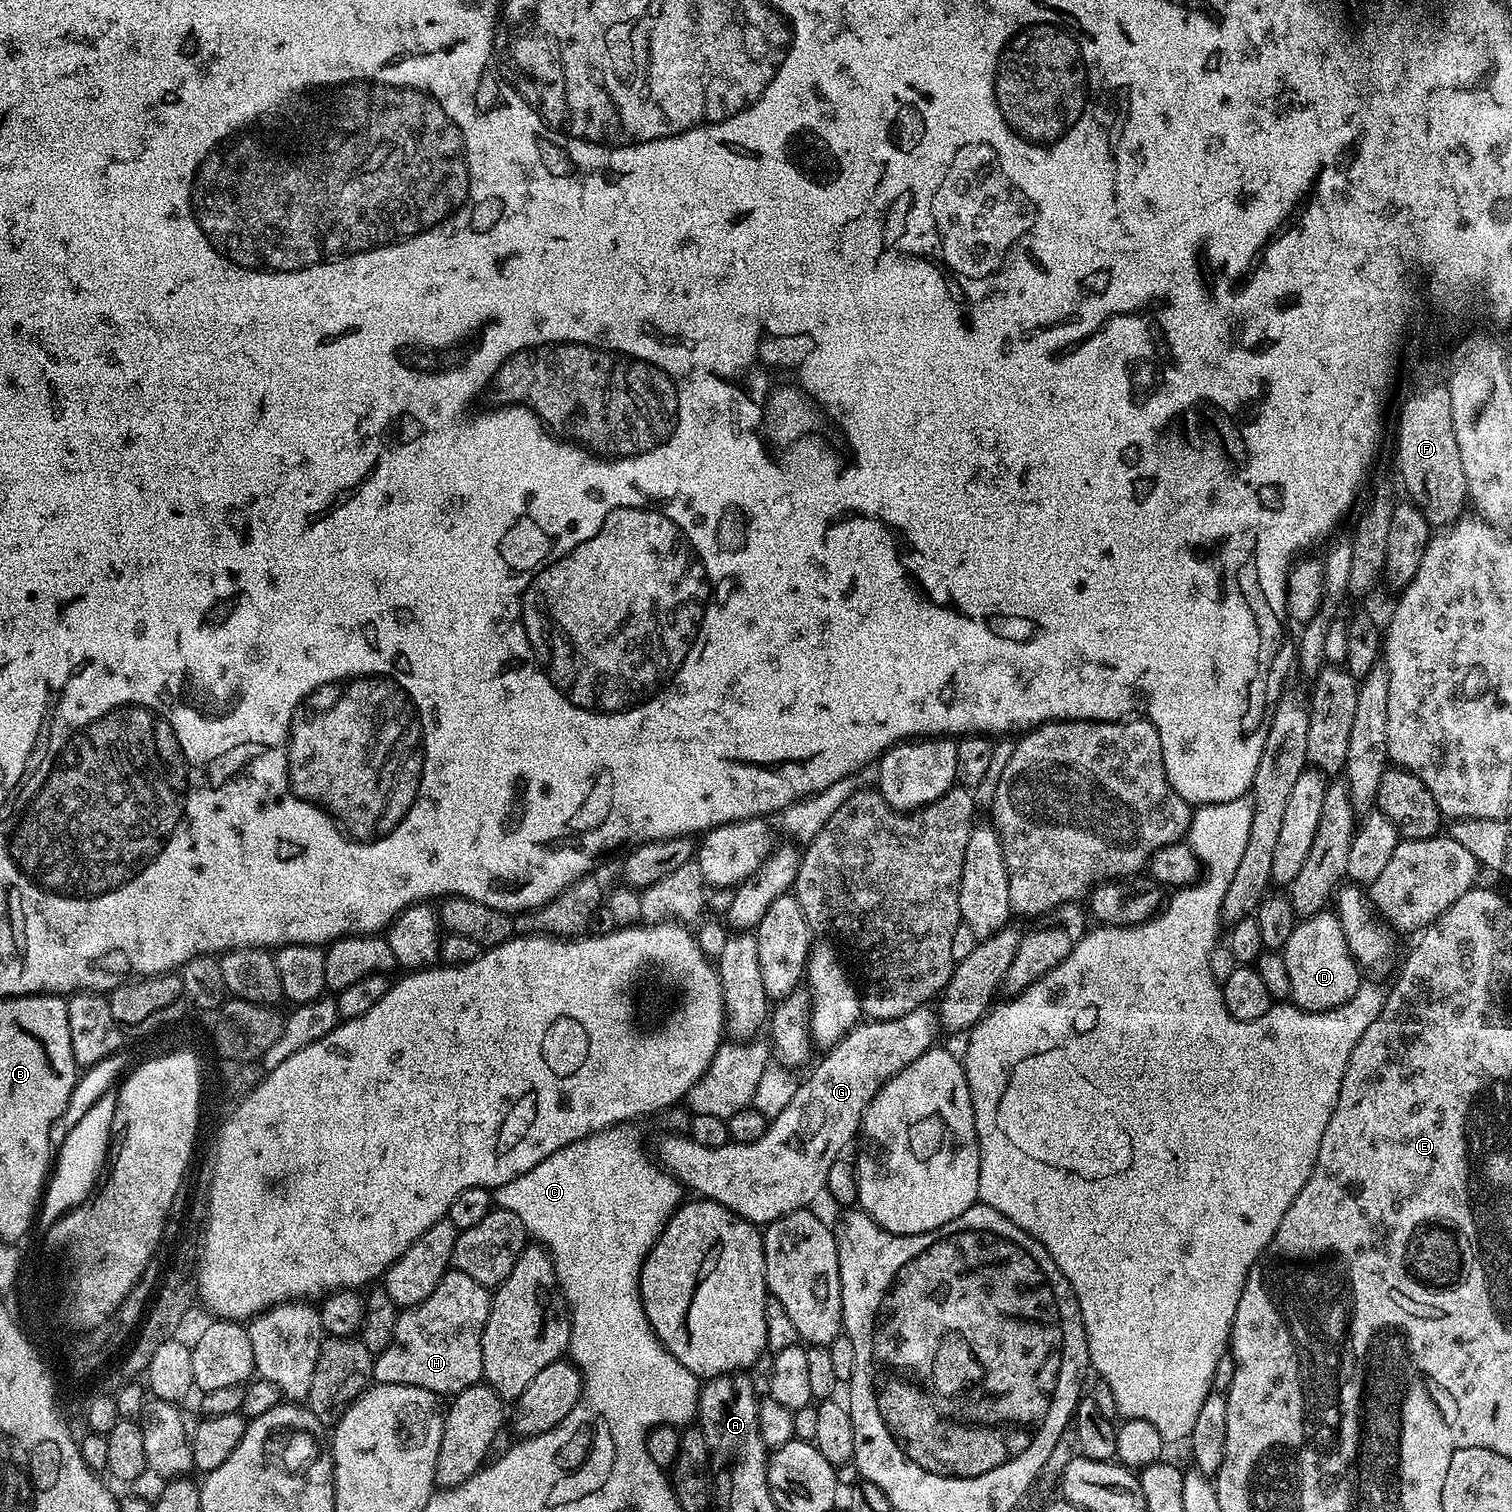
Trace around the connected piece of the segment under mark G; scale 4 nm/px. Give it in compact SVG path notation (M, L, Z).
M931 1007L915 1008L908 1014L893 1020L868 1020L851 1028L833 1048L827 1049L820 1065L797 1087L790 1106L782 1114L771 1117L766 1134L753 1144L733 1144L711 1148L698 1146L687 1135L664 1136L655 1155L665 1172L680 1181L685 1189L693 1188L697 1197L713 1200L723 1208L729 1208L736 1216L757 1226L767 1226L778 1218L799 1208L808 1208L816 1195L825 1191L830 1166L841 1159L844 1147L857 1139L866 1106L874 1094L894 1074L898 1074L914 1058L918 1058L937 1043L938 1016Z

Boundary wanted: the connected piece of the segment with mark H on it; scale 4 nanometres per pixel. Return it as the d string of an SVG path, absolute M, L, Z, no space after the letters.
M455 1270L445 1272L438 1282L434 1294L413 1308L405 1308L396 1317L394 1336L386 1350L375 1353L372 1361L371 1379L377 1384L409 1384L436 1393L441 1398L457 1396L462 1390L484 1380L482 1370L482 1330L490 1314L492 1292L474 1282L470 1274Z

